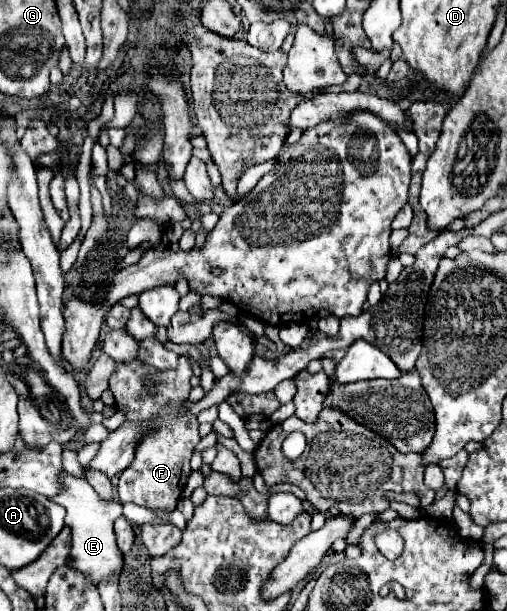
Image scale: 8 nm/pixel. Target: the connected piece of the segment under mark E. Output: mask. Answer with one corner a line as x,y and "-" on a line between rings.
66,472
60,476
64,484
64,492
54,496
52,502
66,508
66,526
72,528
72,550
70,556
74,558
72,568
84,572
90,582
98,584
102,578
120,572
124,558
122,552
116,546
114,536
114,520
122,516
122,504
120,502
104,502
94,488
86,482
86,478
74,478

